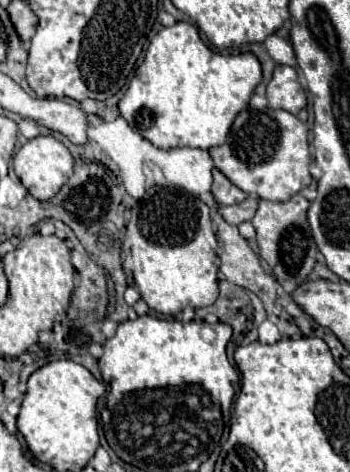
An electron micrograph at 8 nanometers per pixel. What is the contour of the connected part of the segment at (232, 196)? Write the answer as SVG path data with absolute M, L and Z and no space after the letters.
M212 170L212 176L214 176L214 182L212 182L212 194L216 198L216 202L220 206L228 206L228 204L236 204L236 202L242 202L248 194L242 192L236 184L232 184L220 170Z

